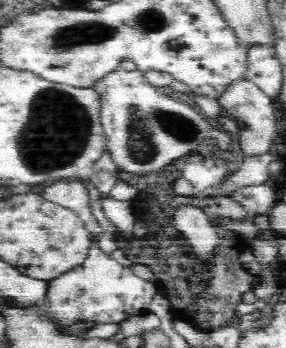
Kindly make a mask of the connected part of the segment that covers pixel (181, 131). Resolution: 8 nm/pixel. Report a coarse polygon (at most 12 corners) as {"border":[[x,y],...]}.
{"border":[[141,69],[95,81],[113,162],[156,172],[228,131]]}

